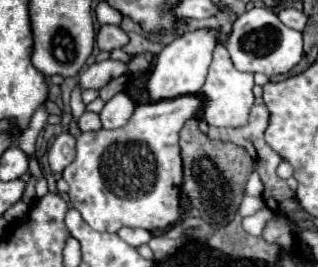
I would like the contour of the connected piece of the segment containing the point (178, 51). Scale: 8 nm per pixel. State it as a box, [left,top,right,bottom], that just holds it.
[147,30,217,102]

